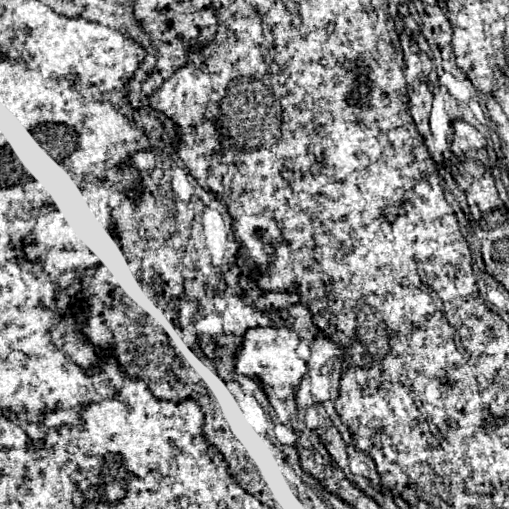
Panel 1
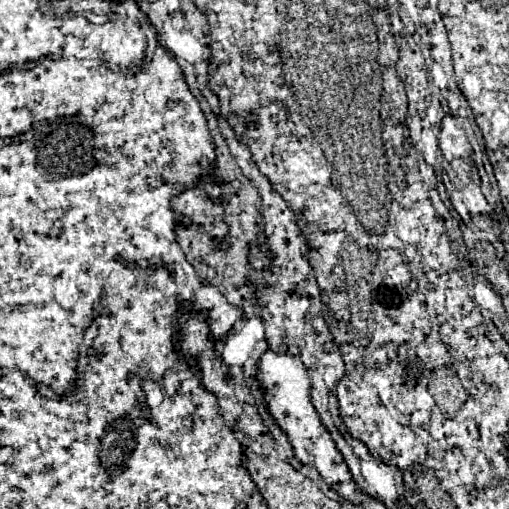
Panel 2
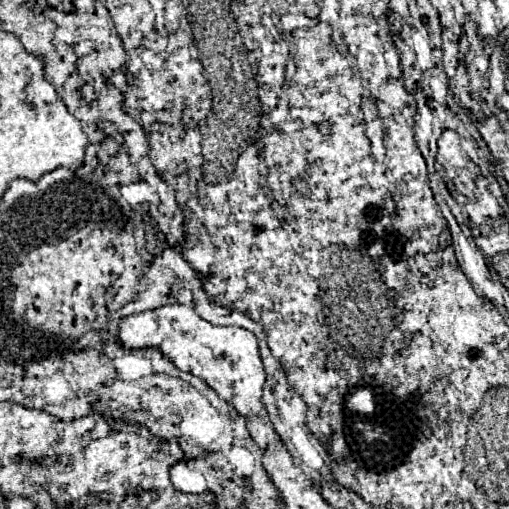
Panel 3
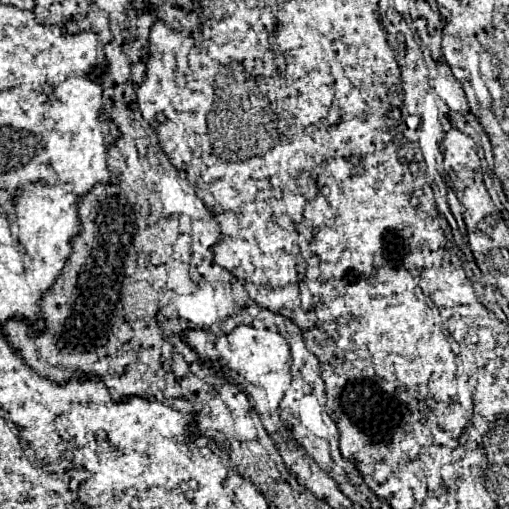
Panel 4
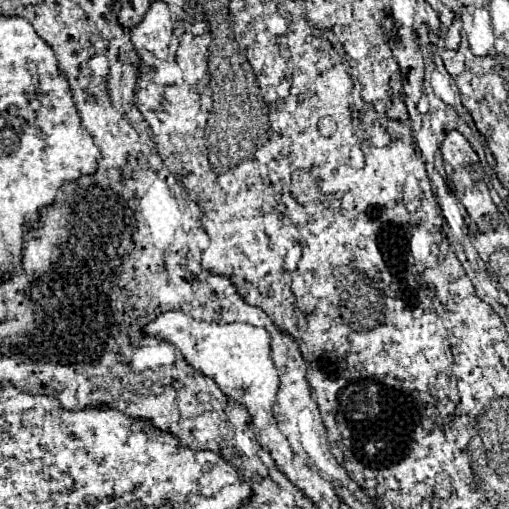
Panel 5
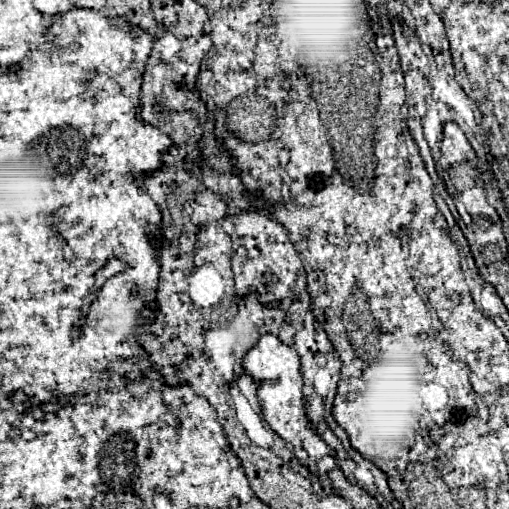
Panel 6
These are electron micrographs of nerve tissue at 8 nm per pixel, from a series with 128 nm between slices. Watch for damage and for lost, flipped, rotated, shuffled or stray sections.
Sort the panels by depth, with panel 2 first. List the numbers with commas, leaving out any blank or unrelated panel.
2, 6, 1, 4, 5, 3

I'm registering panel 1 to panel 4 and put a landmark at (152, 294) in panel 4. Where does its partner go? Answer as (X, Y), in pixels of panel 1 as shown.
(155, 292)

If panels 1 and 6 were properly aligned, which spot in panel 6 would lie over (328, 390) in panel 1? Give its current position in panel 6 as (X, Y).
(321, 395)

